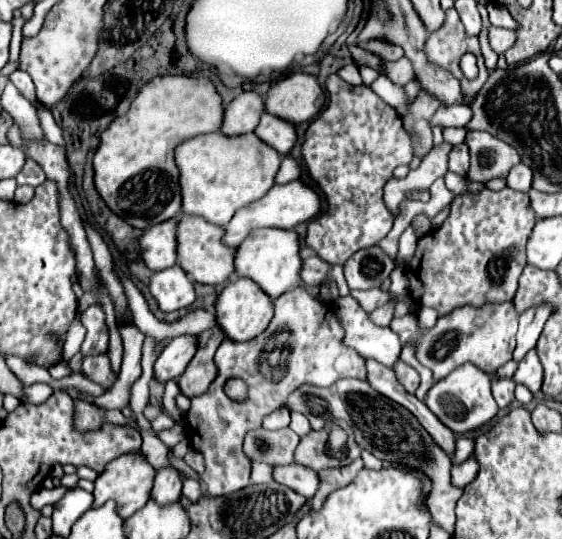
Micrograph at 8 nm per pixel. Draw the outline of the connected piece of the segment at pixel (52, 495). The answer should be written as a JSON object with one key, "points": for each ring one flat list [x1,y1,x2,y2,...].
{"points":[[63,487,39,489,39,491,35,491,35,493,31,495,31,505,33,505,35,509,41,509,41,507,45,507,45,505,53,505,55,501,59,501,59,499,63,497,65,491,67,491,67,489,63,489]]}

